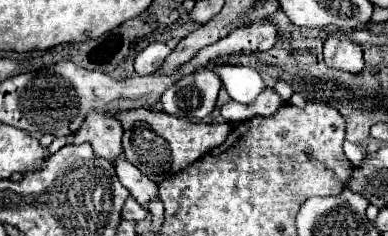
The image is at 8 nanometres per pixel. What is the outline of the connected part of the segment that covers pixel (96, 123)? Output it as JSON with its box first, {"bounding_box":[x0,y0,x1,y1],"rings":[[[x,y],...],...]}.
{"bounding_box":[72,109,124,161],"rings":[[[94,109],[94,113],[88,113],[84,123],[80,125],[78,133],[74,133],[72,143],[74,145],[90,143],[98,157],[114,161],[122,153],[122,145],[120,145],[122,131],[124,129],[116,119],[116,115]]]}

